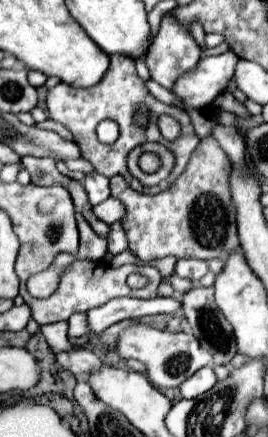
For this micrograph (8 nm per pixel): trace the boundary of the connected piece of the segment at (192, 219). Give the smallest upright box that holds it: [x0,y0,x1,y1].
[111,136,239,262]

